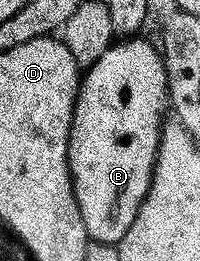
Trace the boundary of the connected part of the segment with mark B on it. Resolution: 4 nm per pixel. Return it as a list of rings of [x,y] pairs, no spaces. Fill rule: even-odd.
[[[133,37],[128,41],[117,41],[114,47],[106,46],[97,60],[81,76],[81,85],[77,88],[77,100],[73,106],[73,120],[71,121],[71,133],[69,134],[69,176],[73,179],[73,192],[75,201],[79,205],[79,213],[83,217],[85,231],[94,243],[120,244],[121,239],[131,229],[131,221],[139,213],[139,209],[145,200],[145,194],[149,192],[149,186],[153,180],[153,167],[157,164],[157,150],[161,144],[161,129],[163,118],[161,114],[167,111],[168,77],[165,72],[162,52],[156,46],[154,48],[142,37]]]

